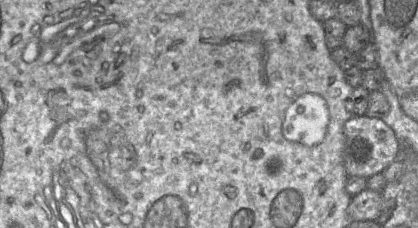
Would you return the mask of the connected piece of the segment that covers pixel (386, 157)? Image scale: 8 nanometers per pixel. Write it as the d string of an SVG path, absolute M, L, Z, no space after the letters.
M352 115L344 124L344 167L348 176L370 176L381 173L393 161L400 158L400 143L390 126L381 118Z

